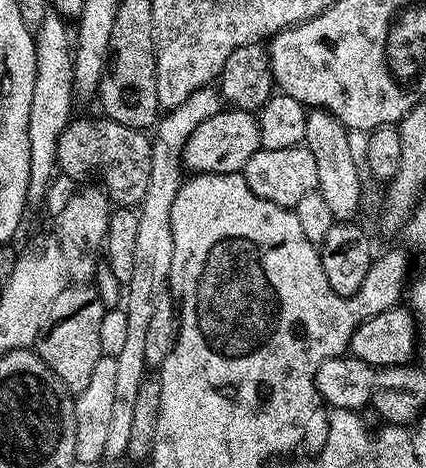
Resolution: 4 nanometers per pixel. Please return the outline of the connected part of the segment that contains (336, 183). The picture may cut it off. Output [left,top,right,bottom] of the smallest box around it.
[304,108,362,221]

